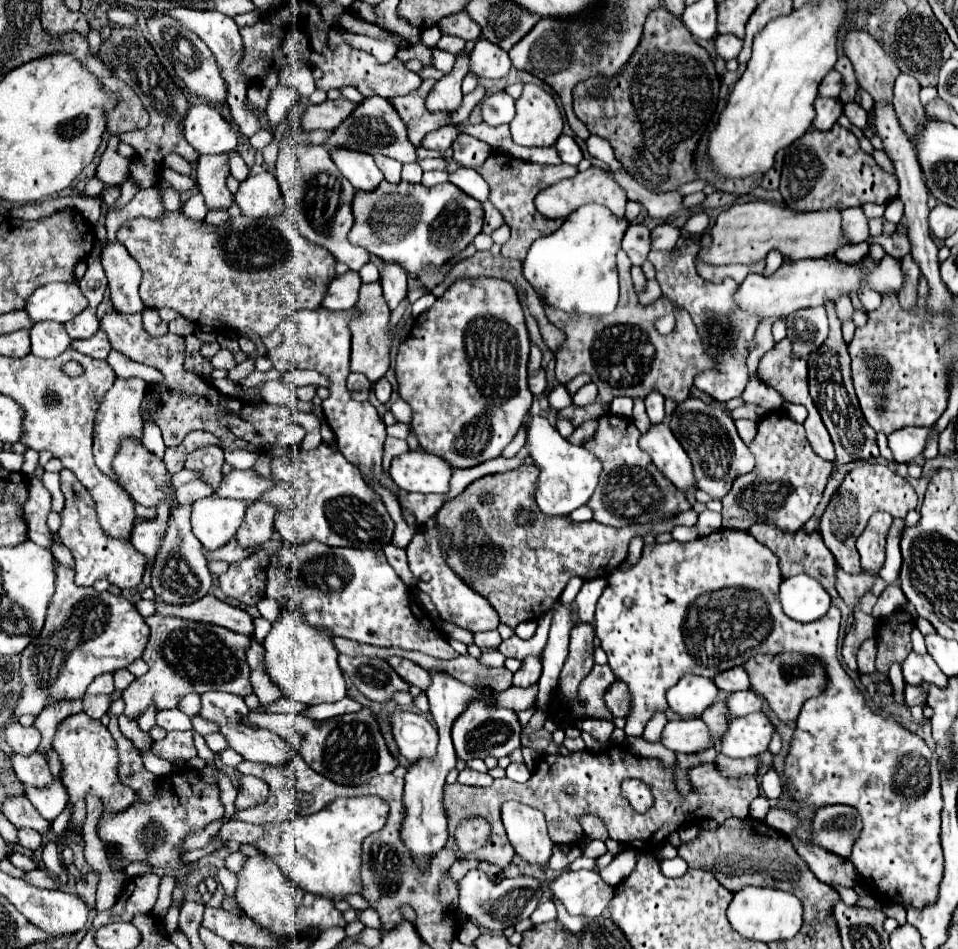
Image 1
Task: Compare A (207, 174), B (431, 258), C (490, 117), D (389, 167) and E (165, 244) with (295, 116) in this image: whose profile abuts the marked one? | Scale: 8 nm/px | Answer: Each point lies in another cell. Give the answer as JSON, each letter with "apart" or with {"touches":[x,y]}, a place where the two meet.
{"A":"apart","B":{"touches":[352,228]},"C":"apart","D":"apart","E":{"touches":[309,239]}}

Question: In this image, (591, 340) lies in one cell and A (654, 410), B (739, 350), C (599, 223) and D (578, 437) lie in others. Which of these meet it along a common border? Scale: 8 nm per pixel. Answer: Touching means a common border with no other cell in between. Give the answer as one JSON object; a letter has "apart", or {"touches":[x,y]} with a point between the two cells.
{"A":{"touches":[654,391]},"B":{"touches":[698,335]},"C":{"touches":[594,315]},"D":{"touches":[585,421]}}

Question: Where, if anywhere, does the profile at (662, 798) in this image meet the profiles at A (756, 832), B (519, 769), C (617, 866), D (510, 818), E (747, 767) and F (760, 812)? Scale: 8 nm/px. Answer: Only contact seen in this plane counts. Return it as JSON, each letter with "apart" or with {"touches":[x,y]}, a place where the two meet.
{"A":{"touches":[734,817]},"B":{"touches":[519,782]},"C":{"touches":[633,848]},"D":{"touches":[527,806]},"E":{"touches":[727,777]},"F":{"touches":[751,803]}}

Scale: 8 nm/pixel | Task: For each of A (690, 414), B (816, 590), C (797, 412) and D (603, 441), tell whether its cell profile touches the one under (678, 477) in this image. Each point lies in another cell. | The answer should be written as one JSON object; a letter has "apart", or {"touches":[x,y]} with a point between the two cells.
{"A":{"touches":[685,452]},"B":"apart","C":"apart","D":{"touches":[657,467]}}

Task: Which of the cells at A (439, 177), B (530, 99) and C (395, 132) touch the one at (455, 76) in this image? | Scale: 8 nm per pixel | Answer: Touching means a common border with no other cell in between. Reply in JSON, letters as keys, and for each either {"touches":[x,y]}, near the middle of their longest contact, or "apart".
{"A":"apart","B":"apart","C":"apart"}

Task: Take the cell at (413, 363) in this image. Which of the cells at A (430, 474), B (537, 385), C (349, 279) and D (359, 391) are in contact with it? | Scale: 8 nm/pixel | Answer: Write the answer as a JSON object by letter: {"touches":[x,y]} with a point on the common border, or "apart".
{"A":{"touches":[436,454]},"B":{"touches":[528,385]},"C":"apart","D":"apart"}

